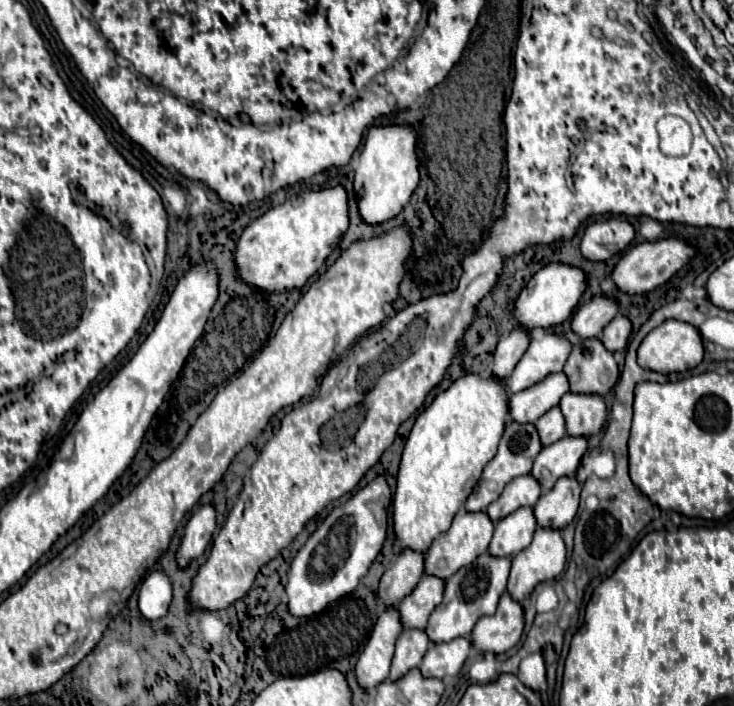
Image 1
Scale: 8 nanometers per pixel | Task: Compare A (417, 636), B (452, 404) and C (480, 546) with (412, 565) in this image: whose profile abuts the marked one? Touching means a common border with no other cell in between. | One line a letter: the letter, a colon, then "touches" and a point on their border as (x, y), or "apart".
A: apart
B: touches (413, 549)
C: touches (423, 562)

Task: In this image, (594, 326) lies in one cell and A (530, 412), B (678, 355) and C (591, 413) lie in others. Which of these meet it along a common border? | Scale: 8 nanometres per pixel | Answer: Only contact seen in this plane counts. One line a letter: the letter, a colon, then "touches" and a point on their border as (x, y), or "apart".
A: apart
B: apart
C: apart

